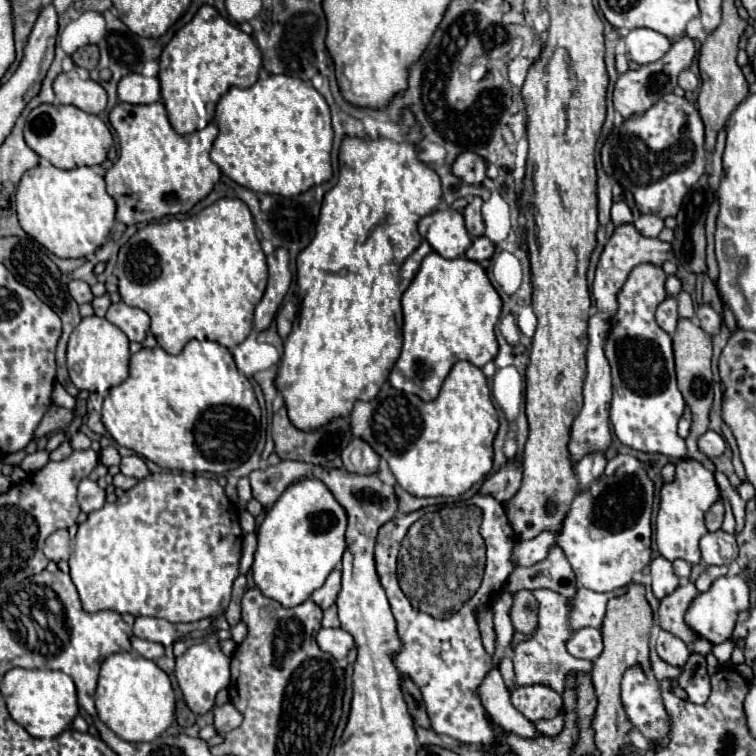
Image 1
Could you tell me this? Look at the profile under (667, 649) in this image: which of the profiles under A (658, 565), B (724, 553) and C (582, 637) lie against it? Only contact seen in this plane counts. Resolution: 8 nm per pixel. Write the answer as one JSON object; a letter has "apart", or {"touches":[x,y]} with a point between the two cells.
{"A":"apart","B":"apart","C":"apart"}

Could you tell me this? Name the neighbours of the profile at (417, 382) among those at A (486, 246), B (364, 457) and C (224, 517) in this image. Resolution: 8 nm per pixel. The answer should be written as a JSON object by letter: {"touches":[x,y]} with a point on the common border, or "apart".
{"A":{"touches":[471,259]},"B":"apart","C":"apart"}

